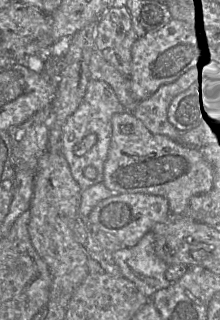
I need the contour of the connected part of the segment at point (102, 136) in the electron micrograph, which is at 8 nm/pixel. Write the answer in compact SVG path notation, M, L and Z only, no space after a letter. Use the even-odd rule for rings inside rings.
M90 79L83 101L76 111L67 118L66 123L63 126L61 152L69 165L73 178L82 190L103 182L103 169L112 137L111 119L114 114L122 113L124 111L123 105L119 102L113 89L107 83ZM88 134L96 134L96 144L84 155L76 156L73 152L73 147ZM87 166L96 168L97 177L95 179L91 180L84 176L83 171Z

